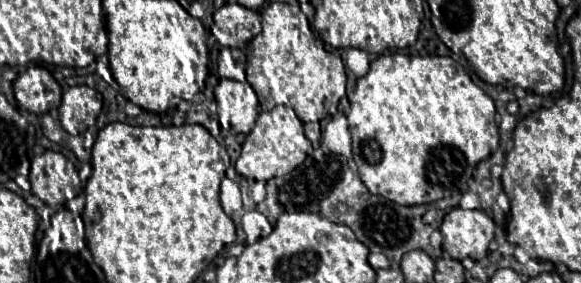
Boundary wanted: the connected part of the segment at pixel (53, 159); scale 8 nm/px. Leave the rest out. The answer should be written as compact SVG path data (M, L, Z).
M45 151L31 161L29 181L33 195L47 205L65 205L81 191L77 168L57 151Z

